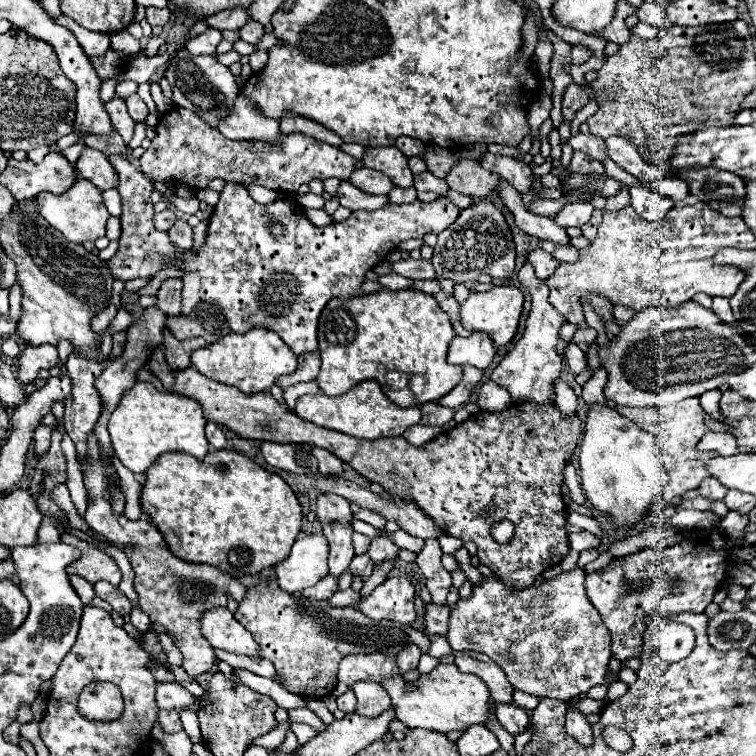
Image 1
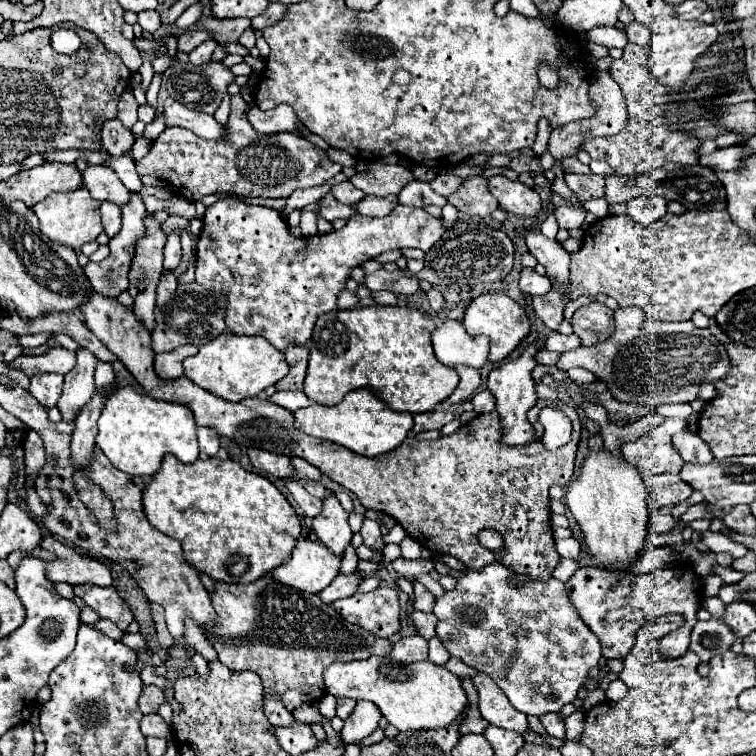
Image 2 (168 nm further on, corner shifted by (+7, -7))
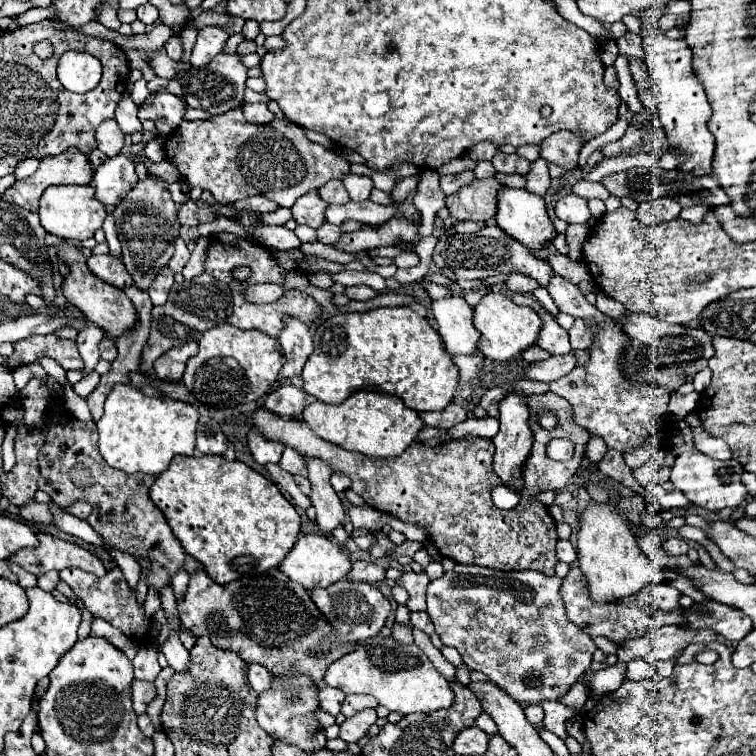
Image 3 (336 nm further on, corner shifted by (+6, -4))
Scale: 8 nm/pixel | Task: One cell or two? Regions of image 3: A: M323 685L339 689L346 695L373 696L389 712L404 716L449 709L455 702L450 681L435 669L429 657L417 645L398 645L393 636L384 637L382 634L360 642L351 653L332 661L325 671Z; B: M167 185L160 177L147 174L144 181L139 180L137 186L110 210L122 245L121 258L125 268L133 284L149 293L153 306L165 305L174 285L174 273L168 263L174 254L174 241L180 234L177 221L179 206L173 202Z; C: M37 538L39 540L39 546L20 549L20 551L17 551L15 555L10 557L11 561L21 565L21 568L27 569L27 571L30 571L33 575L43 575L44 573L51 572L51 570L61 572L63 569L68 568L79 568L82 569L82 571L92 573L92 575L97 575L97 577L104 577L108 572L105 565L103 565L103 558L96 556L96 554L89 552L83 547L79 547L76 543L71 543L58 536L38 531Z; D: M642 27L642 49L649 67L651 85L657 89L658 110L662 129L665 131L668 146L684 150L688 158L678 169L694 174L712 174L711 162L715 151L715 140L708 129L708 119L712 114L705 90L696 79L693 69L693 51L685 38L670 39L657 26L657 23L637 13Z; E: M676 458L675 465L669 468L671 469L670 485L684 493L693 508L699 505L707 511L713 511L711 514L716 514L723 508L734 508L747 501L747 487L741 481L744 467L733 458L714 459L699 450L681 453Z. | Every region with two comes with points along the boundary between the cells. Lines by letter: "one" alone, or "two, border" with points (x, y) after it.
A: one
B: two, border (167, 266), (165, 265), (159, 270), (148, 287), (148, 291)
C: one
D: one
E: one

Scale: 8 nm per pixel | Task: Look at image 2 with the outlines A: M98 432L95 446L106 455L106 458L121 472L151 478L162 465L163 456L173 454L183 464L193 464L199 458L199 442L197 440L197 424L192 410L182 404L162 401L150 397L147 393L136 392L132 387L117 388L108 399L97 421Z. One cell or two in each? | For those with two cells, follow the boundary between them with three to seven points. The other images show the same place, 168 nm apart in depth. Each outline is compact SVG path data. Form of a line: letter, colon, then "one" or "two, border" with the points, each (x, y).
A: one

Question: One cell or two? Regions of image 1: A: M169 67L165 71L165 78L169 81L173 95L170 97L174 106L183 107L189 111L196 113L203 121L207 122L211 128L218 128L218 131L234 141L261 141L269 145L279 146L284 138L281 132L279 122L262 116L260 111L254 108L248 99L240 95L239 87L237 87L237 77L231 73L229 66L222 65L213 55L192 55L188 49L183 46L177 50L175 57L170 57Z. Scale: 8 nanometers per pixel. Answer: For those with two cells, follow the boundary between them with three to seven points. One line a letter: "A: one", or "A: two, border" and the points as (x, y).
A: two, border (239, 94), (234, 101), (233, 110), (218, 127)

